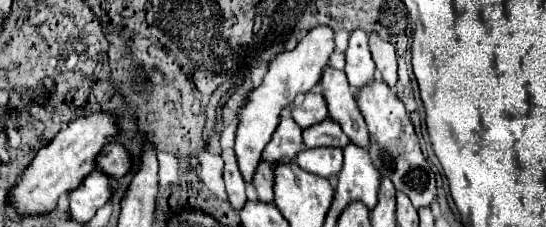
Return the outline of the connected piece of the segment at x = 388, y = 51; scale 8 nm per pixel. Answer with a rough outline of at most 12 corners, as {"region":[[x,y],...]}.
{"region":[[370,32],[370,52],[380,78],[394,88],[394,46]]}

